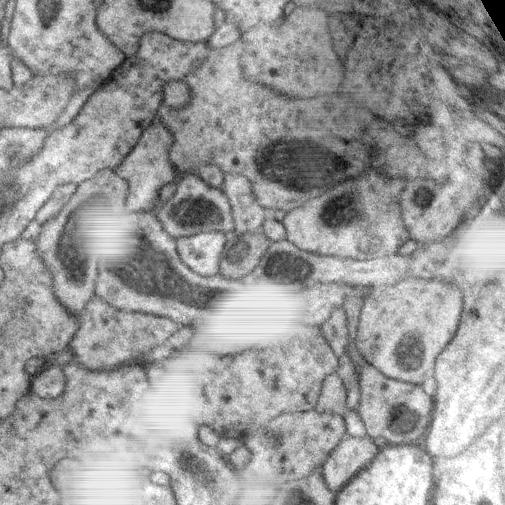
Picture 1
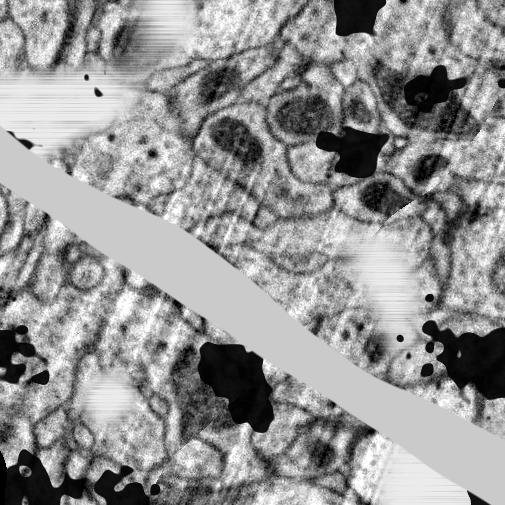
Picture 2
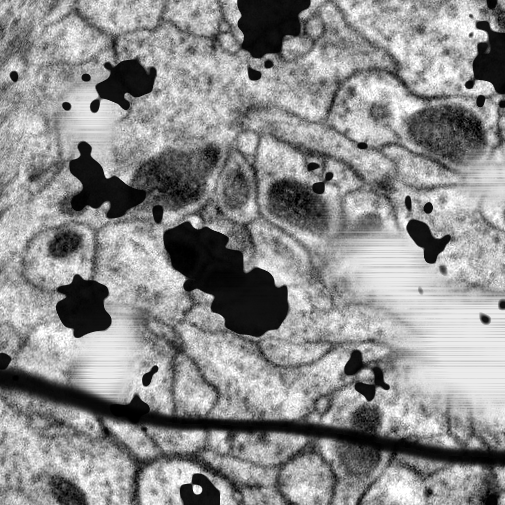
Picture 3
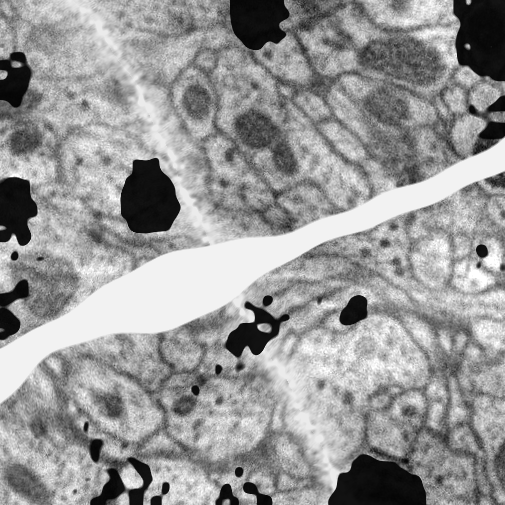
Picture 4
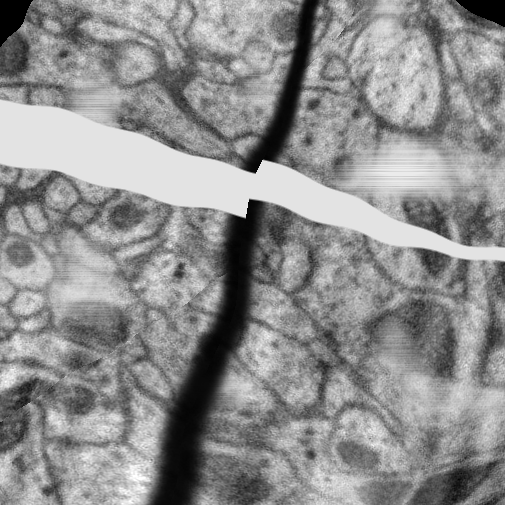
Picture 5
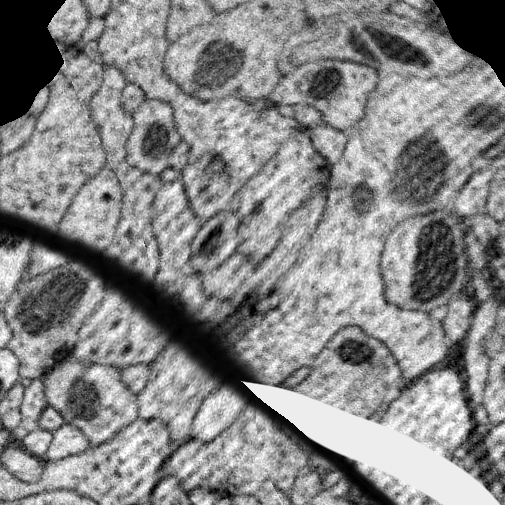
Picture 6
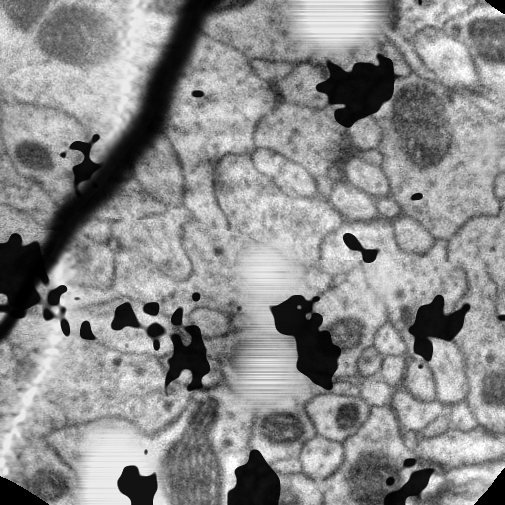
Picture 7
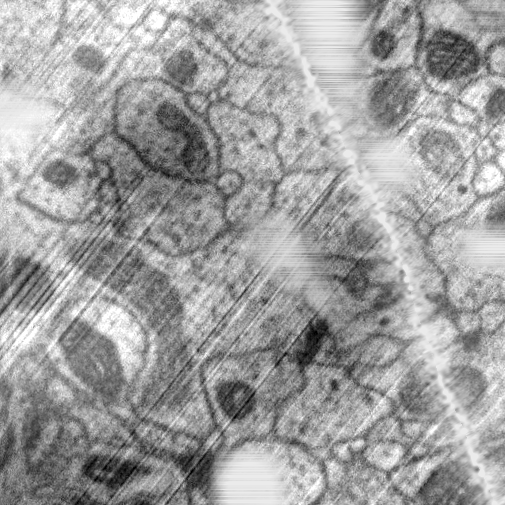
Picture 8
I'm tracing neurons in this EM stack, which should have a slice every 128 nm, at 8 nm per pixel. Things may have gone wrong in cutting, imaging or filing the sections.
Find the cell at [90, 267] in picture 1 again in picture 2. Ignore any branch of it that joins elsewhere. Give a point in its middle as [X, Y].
[217, 87]

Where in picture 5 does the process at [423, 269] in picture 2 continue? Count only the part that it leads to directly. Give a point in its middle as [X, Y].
[297, 266]

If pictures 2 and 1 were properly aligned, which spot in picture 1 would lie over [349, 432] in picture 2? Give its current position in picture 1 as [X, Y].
[326, 488]

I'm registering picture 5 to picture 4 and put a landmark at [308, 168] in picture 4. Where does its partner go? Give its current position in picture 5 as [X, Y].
[183, 327]

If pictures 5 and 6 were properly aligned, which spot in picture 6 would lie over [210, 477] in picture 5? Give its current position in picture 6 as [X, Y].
[202, 74]

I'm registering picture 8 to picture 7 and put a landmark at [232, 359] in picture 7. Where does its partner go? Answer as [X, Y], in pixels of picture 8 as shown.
[376, 89]

